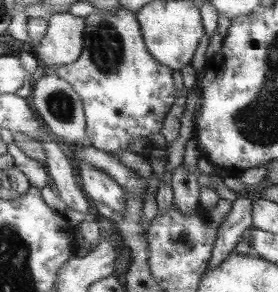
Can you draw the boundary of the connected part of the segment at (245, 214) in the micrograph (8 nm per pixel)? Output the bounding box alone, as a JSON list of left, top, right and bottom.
[207,192,254,269]

